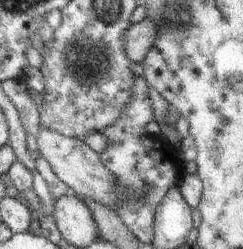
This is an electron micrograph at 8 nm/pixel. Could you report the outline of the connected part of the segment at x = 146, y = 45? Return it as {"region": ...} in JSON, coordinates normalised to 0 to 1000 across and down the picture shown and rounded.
{"region":[[[613,72],[523,112],[514,129],[514,217],[551,253],[584,253],[605,209],[630,193],[646,153],[646,96]]]}

